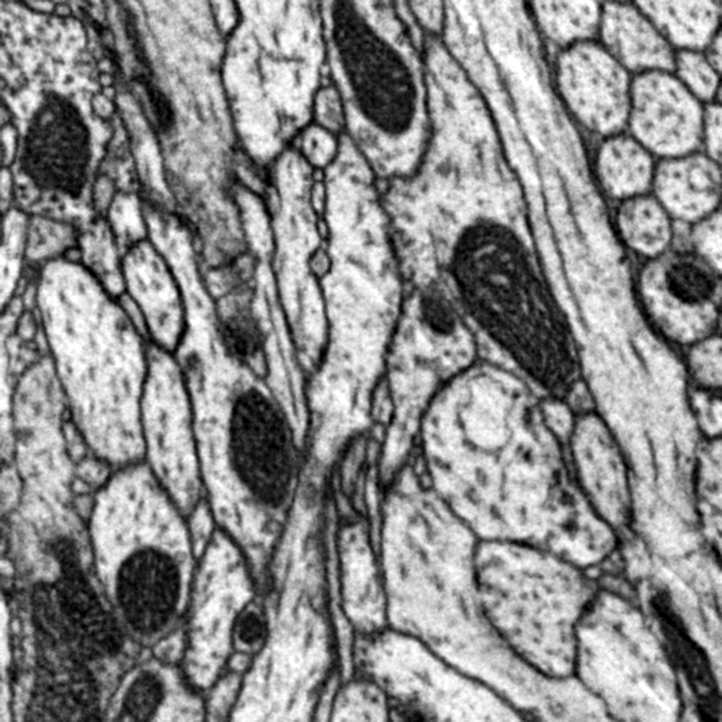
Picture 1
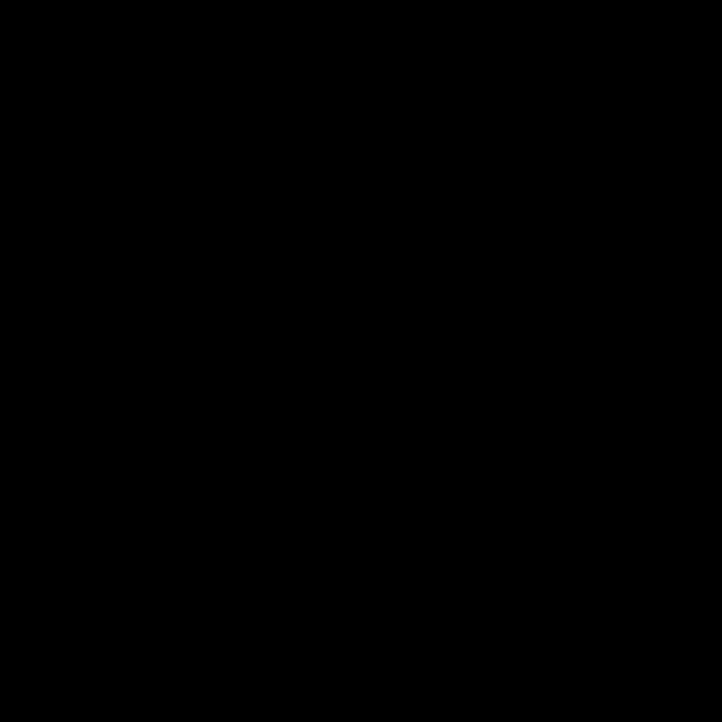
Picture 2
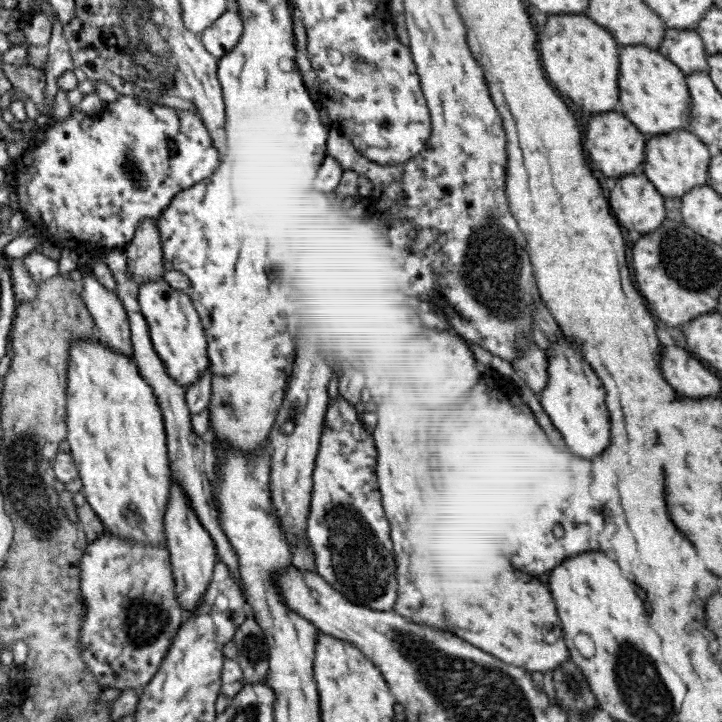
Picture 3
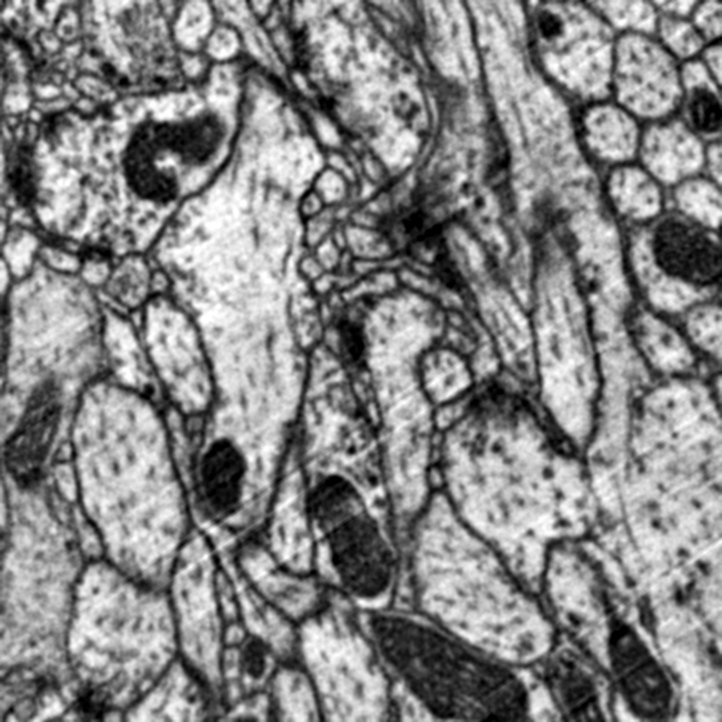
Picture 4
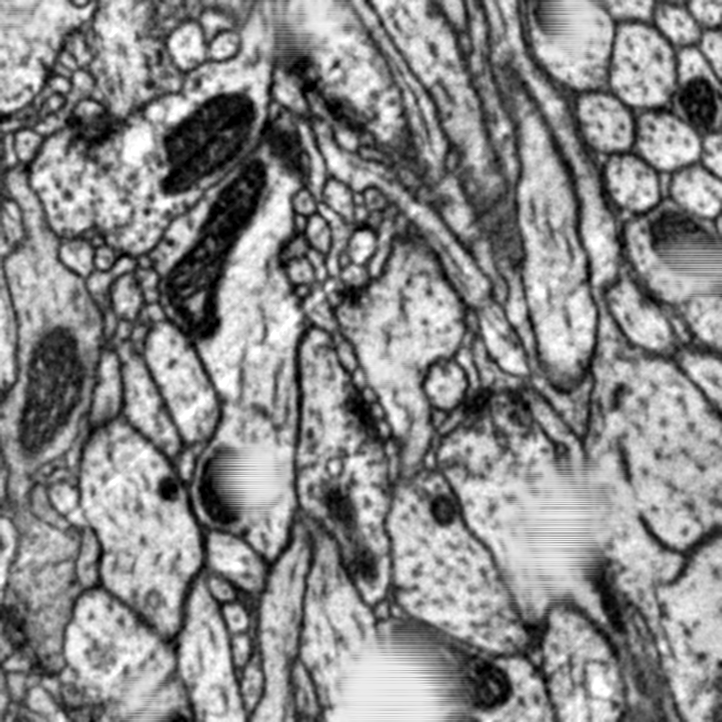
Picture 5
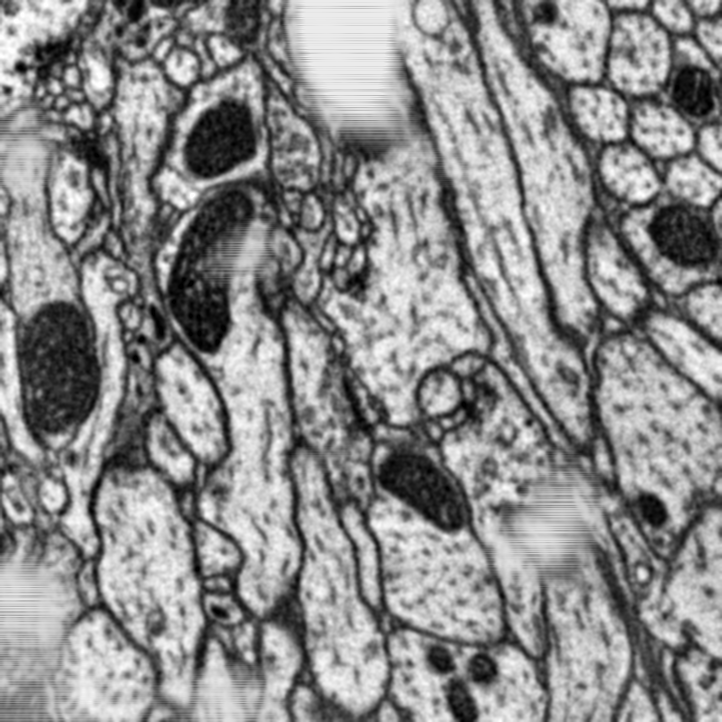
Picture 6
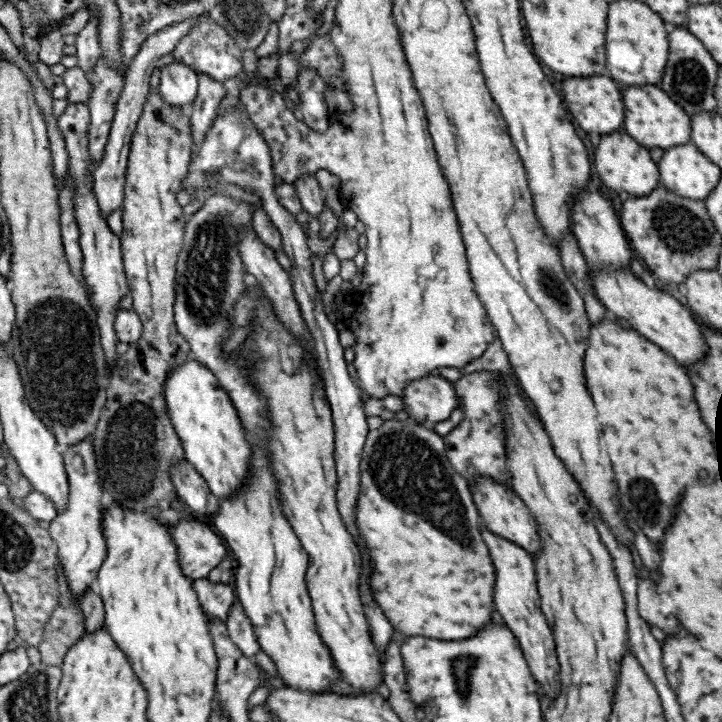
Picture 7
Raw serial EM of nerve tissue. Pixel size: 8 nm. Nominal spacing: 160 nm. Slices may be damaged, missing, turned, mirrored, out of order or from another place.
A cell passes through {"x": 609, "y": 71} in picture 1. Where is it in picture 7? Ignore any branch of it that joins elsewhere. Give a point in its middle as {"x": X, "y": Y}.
{"x": 566, "y": 17}

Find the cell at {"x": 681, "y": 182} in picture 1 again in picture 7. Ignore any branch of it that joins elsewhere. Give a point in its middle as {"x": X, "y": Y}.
{"x": 651, "y": 117}

